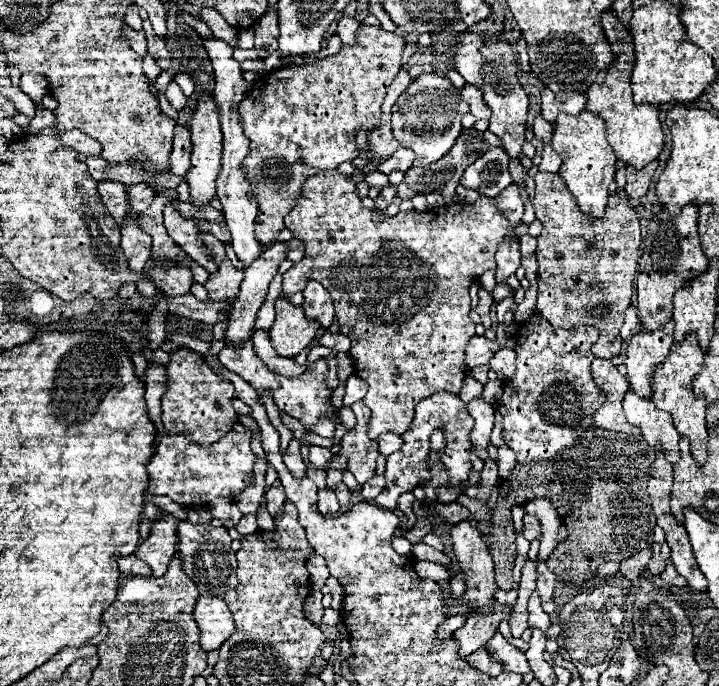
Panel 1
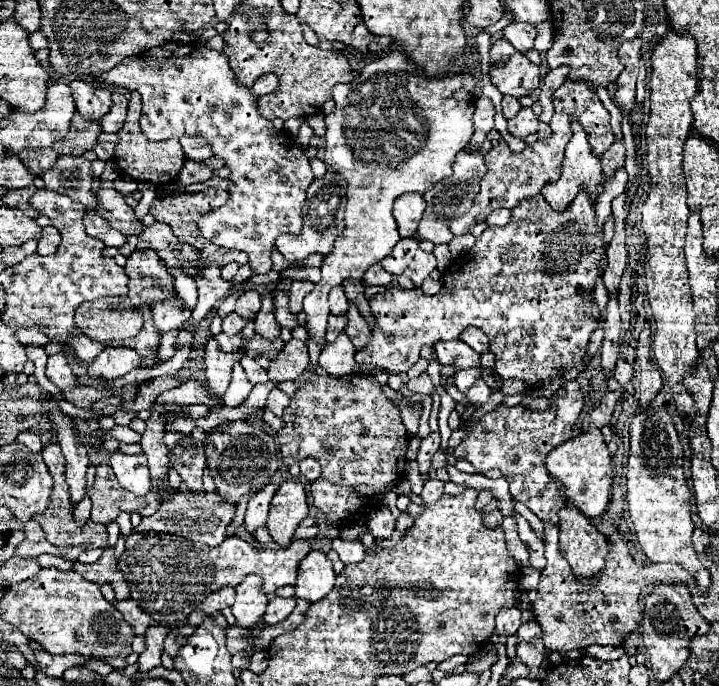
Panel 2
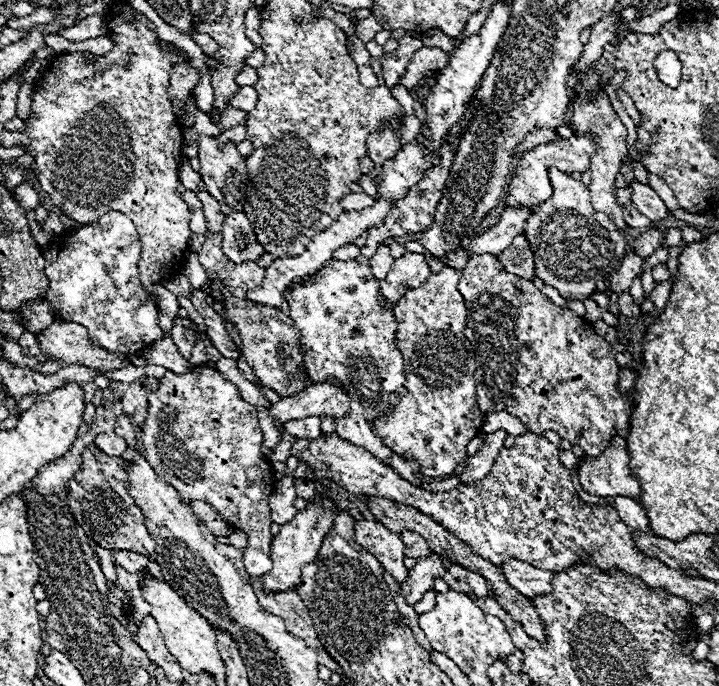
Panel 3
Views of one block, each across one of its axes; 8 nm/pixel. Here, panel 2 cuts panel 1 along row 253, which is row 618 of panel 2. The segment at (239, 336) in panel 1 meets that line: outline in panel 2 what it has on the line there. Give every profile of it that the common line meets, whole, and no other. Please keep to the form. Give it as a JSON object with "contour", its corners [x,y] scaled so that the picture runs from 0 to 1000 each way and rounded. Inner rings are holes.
{"contour":[[[378,869],[373,878],[373,886],[367,892],[367,907],[370,910],[387,910],[387,907],[398,904],[409,886],[412,886],[412,872]]]}

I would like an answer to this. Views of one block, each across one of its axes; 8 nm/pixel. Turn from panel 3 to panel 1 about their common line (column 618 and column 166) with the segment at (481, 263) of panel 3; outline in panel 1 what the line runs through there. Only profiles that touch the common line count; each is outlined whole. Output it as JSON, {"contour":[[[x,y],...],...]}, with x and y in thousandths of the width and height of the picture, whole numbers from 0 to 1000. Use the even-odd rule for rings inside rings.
{"contour":[[[242,510],[236,513],[234,542],[234,569],[225,580],[225,618],[234,636],[261,633],[275,647],[298,647],[320,630],[320,621],[328,609],[323,595],[325,563],[306,548],[300,548],[281,525],[281,516],[270,510]]]}

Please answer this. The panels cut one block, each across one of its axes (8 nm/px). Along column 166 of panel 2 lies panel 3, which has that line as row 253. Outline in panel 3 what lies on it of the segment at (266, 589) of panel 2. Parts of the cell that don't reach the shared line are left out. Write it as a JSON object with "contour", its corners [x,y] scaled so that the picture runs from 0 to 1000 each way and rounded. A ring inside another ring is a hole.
{"contour":[[[765,245],[765,262],[768,262],[771,280],[751,300],[748,312],[743,312],[743,318],[737,318],[737,329],[732,332],[732,347],[745,373],[745,402],[751,408],[757,408],[759,414],[771,417],[782,431],[787,431],[793,437],[812,437],[818,429],[823,429],[829,423],[832,408],[843,408],[862,388],[862,382],[871,370],[871,350],[865,341],[857,338],[854,327],[843,318],[843,312],[826,306],[826,300],[821,294],[821,280],[809,265],[793,259],[790,254],[784,254],[773,245]]]}

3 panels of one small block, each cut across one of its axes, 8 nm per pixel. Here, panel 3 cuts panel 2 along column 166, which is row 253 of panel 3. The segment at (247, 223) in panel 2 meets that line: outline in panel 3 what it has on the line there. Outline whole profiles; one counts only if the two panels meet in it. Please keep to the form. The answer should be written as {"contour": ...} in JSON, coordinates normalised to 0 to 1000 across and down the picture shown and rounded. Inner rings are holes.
{"contour":[[[153,306],[145,315],[139,315],[131,327],[117,327],[111,335],[100,341],[81,341],[67,353],[67,359],[61,362],[61,379],[64,379],[61,397],[70,408],[70,420],[64,423],[61,434],[75,449],[78,461],[92,464],[92,469],[106,469],[117,475],[131,504],[164,516],[195,513],[206,501],[225,496],[228,484],[220,472],[220,446],[195,411],[192,376],[195,376],[195,347],[186,324],[164,306]]]}

